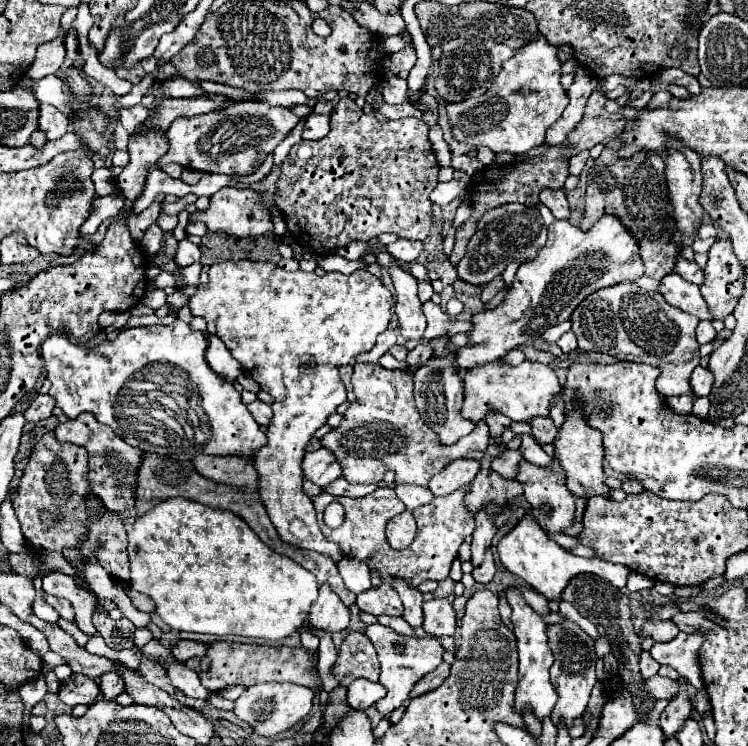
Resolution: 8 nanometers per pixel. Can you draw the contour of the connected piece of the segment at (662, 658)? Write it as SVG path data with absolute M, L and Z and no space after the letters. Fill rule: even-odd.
M679 632L671 642L667 644L653 644L651 646L651 656L655 662L659 664L667 664L671 668L675 668L695 690L701 690L703 688L703 680L701 680L701 674L699 674L699 640L703 642L703 638L699 638L699 634L685 634L685 632Z

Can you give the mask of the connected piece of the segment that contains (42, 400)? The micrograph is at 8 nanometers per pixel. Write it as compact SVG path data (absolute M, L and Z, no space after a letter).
M39 394L39 396L33 400L33 404L29 406L29 410L25 412L25 418L27 418L29 422L37 424L39 420L49 418L51 412L53 412L53 408L55 408L55 400L53 400L49 394Z

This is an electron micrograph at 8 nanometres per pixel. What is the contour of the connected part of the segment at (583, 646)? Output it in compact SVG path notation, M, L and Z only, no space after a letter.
M571 620L549 626L547 634L549 634L549 646L551 646L553 656L555 656L555 662L551 666L551 682L553 682L553 686L557 690L557 696L559 696L559 700L557 700L557 704L555 704L553 712L551 712L551 720L555 722L555 726L559 722L563 722L567 728L571 728L573 720L585 712L591 688L597 682L597 678L595 678L597 656L595 656L595 648L593 648L595 644Z

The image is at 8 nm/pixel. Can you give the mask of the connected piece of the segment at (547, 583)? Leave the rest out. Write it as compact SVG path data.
M525 516L507 536L501 538L501 542L497 544L497 552L499 552L499 558L501 558L503 566L509 572L521 576L533 590L543 594L547 600L557 600L559 602L561 592L567 586L567 582L571 578L579 576L579 574L591 574L591 576L609 580L619 590L625 588L625 584L627 584L629 570L625 566L611 564L611 562L605 562L605 560L599 560L599 558L573 556L571 552L567 552L565 548L561 548L553 540L549 540L545 536L545 532L541 530L541 526L531 516Z

